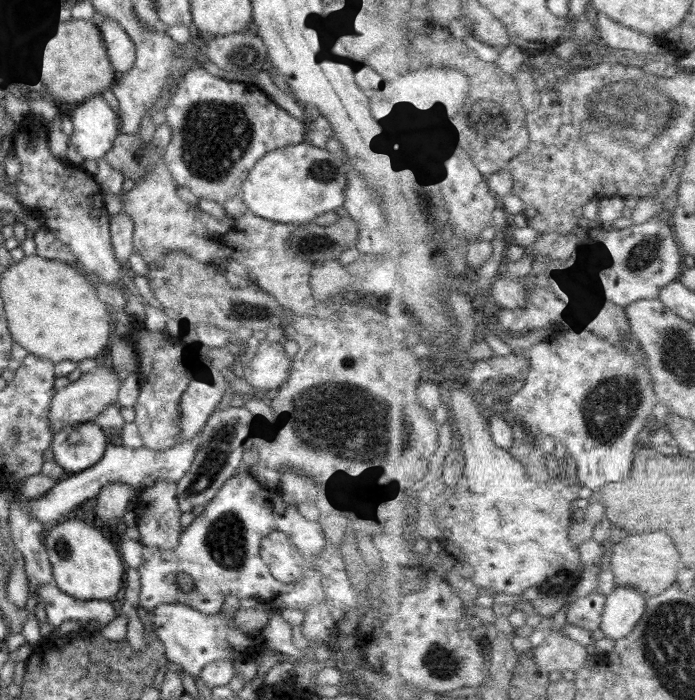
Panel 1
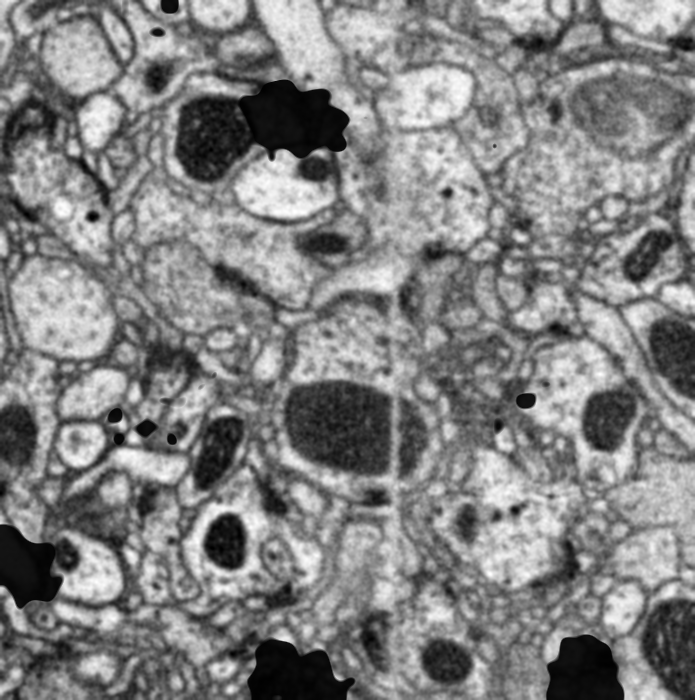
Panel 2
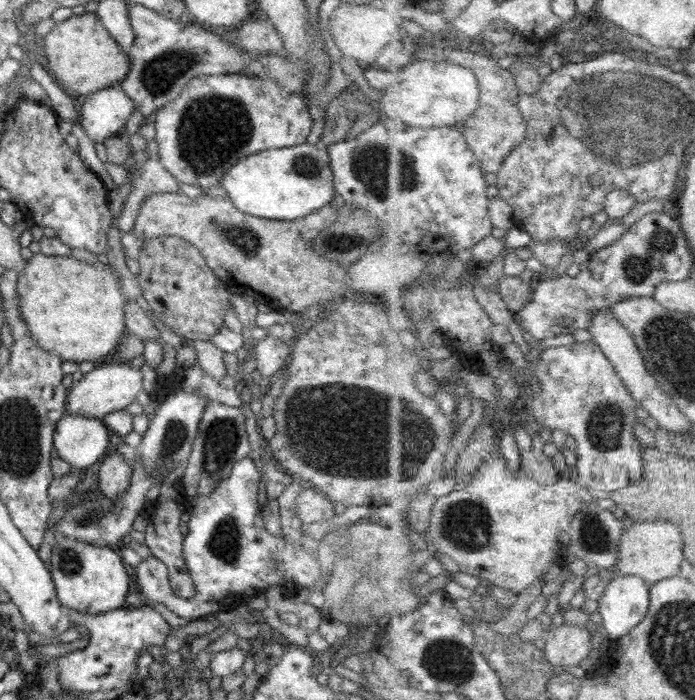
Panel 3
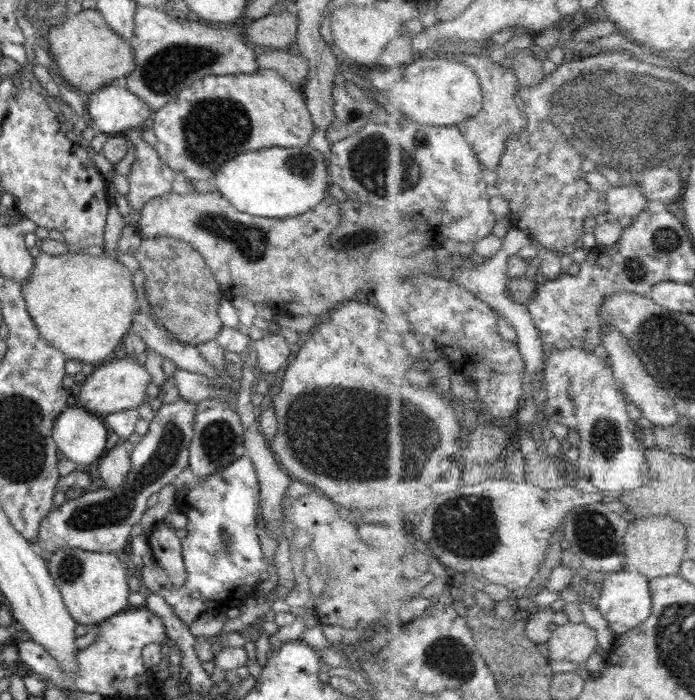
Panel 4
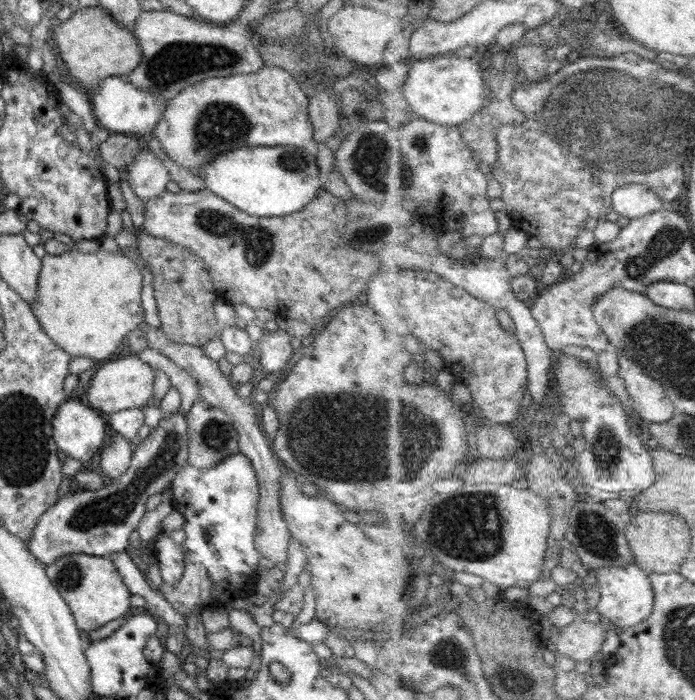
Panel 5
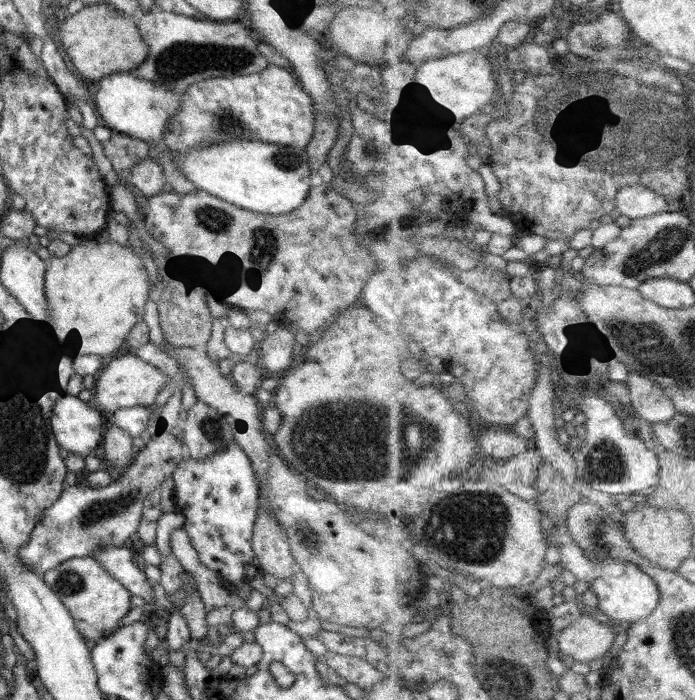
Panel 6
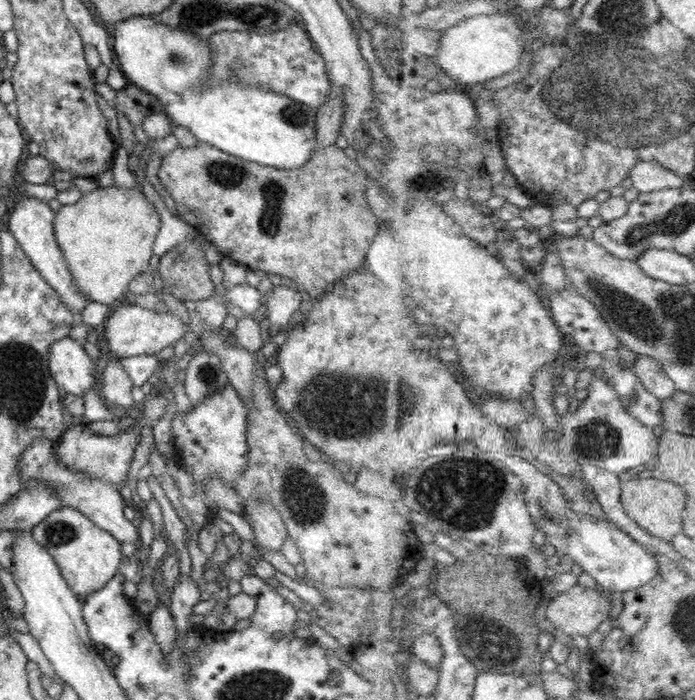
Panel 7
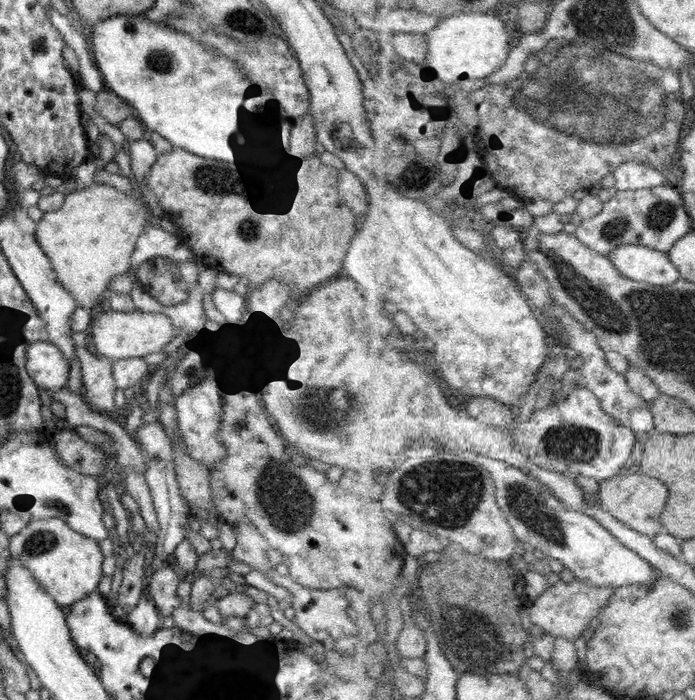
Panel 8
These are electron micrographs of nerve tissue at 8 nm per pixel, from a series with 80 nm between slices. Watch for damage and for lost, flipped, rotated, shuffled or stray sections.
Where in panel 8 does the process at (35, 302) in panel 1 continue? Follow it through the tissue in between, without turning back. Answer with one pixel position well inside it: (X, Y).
(90, 238)

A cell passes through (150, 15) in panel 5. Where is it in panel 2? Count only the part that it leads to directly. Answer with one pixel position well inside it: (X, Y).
(162, 59)

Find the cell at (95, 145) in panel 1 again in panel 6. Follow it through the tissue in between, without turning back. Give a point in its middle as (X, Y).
(128, 106)

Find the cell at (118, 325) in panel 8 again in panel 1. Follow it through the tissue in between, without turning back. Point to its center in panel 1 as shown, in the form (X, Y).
(81, 401)

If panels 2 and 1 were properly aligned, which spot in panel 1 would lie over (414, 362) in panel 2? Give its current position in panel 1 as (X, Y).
(414, 362)

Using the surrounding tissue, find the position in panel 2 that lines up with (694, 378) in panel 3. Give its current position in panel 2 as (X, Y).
(694, 378)

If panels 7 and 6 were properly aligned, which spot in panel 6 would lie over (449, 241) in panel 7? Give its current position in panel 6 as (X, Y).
(444, 276)

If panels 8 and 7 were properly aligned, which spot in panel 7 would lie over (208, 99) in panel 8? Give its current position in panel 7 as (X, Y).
(231, 95)

